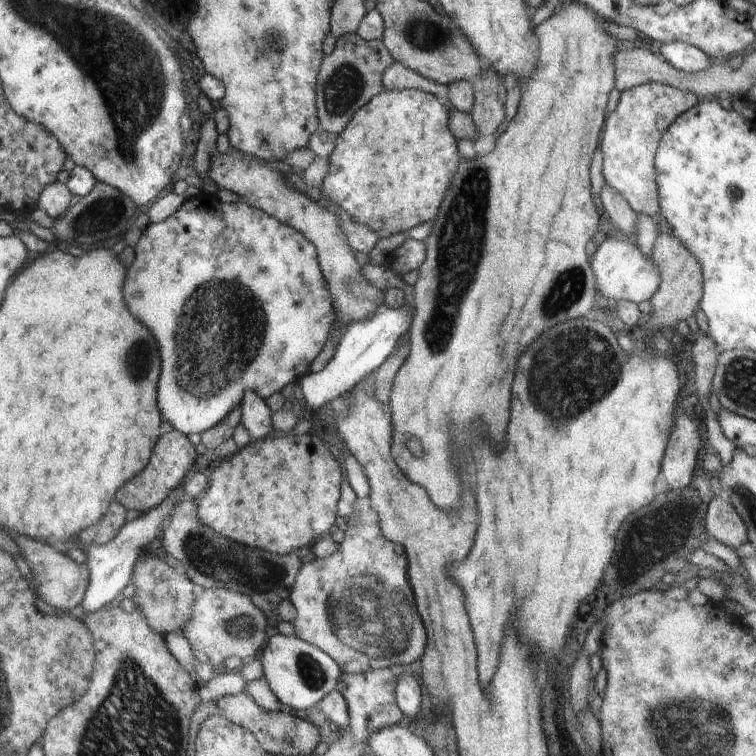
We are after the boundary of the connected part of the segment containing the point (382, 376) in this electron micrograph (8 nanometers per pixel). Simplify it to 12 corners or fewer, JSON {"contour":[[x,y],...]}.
{"contour":[[408,335],[375,371],[374,398],[390,402],[392,380],[408,356]]}

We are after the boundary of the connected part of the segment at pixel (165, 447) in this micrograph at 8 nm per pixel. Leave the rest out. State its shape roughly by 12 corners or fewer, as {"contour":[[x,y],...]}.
{"contour":[[176,429],[162,434],[148,466],[116,500],[156,508],[192,470],[196,446]]}

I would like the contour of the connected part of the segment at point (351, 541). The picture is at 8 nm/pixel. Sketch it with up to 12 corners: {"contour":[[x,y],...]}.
{"contour":[[347,522],[289,596],[342,673],[422,658],[406,552]]}

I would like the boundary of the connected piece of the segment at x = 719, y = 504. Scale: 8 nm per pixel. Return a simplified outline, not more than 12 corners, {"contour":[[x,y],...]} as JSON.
{"contour":[[725,496],[708,504],[710,538],[733,550],[749,540],[745,522]]}

